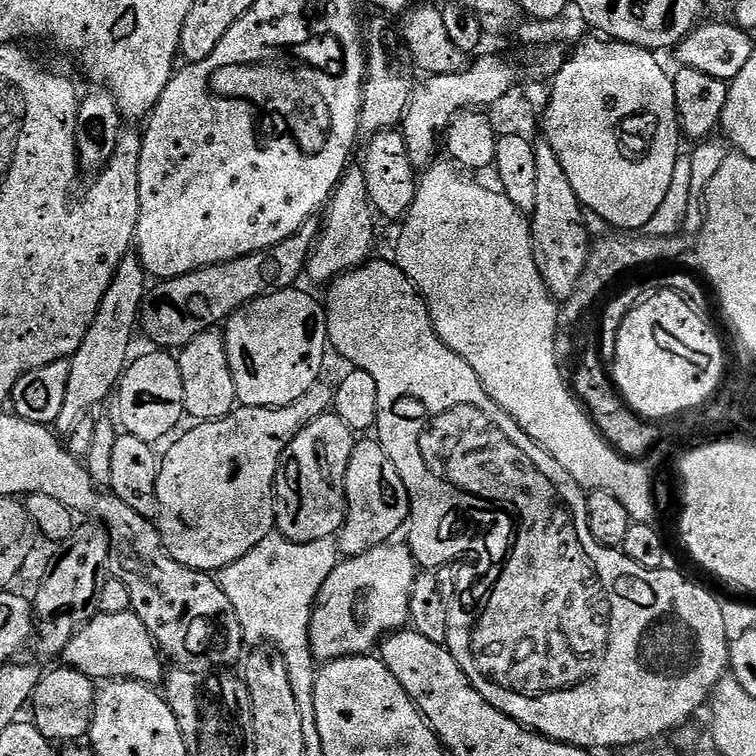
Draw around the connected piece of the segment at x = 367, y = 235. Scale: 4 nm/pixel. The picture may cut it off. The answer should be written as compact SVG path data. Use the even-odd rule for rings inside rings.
M352 166L345 171L323 216L324 224L322 220L322 227L306 265L307 279L310 278L321 286L337 280L342 274L352 272L373 255L372 243L376 240L376 232L372 229L374 209L368 198L363 167Z

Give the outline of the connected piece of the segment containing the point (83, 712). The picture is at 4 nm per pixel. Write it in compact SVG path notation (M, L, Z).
M59 666L53 672L45 671L36 684L36 689L30 701L30 712L32 708L31 723L35 724L47 740L59 742L59 740L68 740L64 742L80 742L80 740L89 735L92 727L92 715L96 709L96 698L98 695L97 685L86 674L82 674L77 668Z

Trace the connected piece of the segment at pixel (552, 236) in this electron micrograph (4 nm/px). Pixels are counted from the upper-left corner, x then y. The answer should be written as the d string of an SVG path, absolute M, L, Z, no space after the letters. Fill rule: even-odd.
M543 138L537 139L535 146L534 163L538 179L536 205L530 213L532 253L538 274L542 274L542 282L548 288L548 295L557 302L563 302L576 292L588 265L590 233L584 225L585 209L574 194L574 186L570 186L570 178L566 178L566 170L562 170L558 154L554 154L552 147Z

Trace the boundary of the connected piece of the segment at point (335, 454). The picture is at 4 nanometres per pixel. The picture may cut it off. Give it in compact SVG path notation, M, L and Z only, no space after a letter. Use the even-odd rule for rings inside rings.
M319 416L292 439L276 471L276 528L288 540L310 543L336 536L348 517L344 483L350 466L354 434L335 416Z

